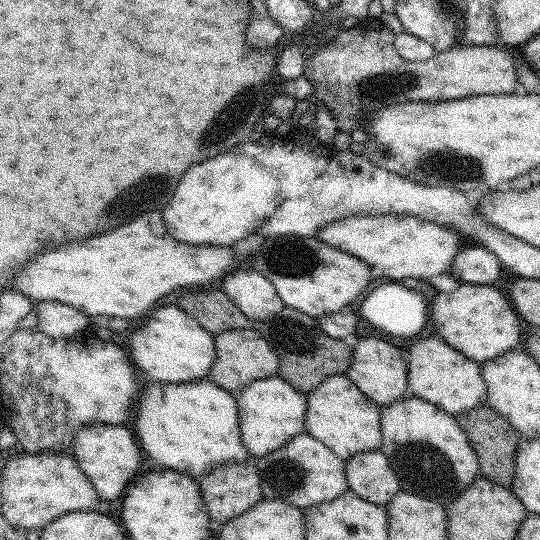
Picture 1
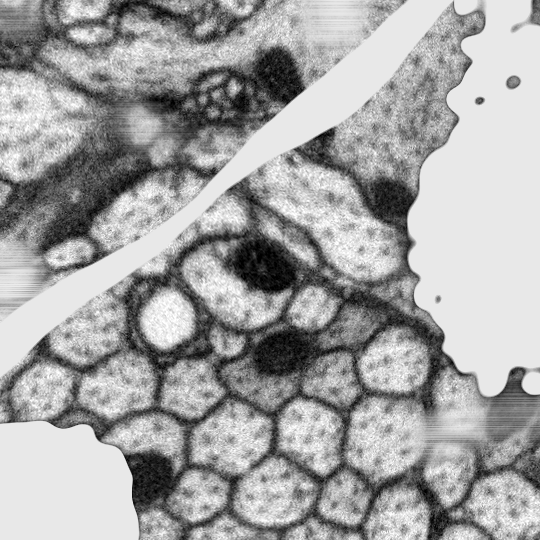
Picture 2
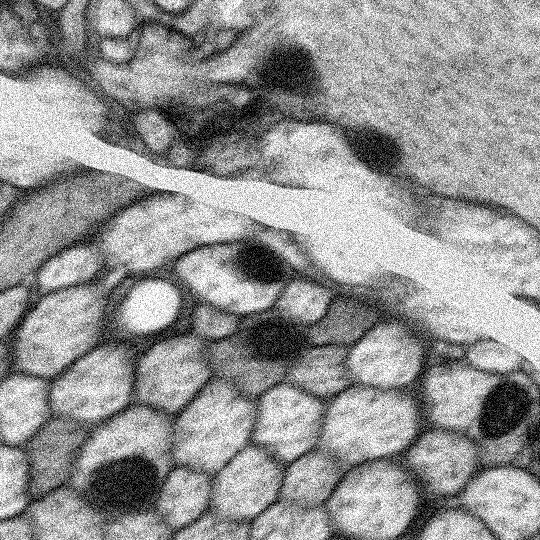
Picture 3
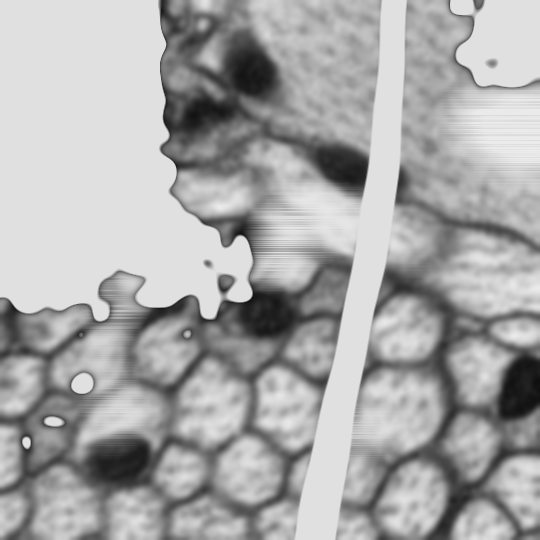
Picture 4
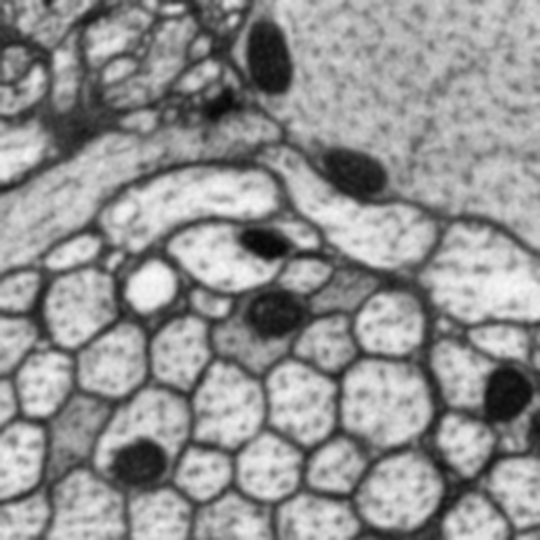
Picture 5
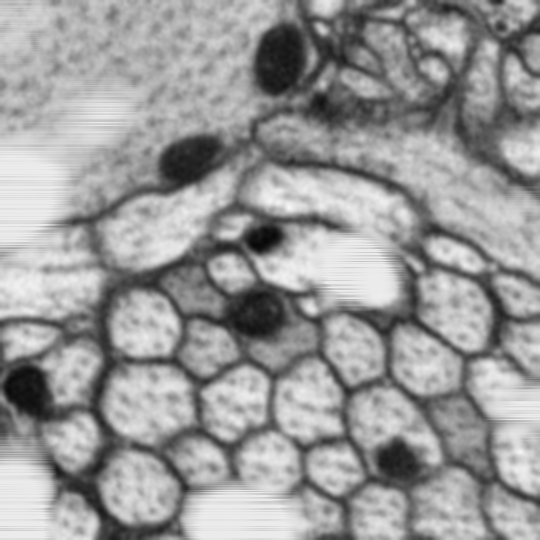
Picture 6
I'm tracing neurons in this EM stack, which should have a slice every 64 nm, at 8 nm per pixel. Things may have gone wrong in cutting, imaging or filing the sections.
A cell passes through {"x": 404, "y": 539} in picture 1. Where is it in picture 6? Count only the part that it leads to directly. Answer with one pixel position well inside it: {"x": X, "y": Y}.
{"x": 376, "y": 518}

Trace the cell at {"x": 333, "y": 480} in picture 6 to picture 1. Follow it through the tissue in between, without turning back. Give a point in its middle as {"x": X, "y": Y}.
{"x": 369, "y": 475}

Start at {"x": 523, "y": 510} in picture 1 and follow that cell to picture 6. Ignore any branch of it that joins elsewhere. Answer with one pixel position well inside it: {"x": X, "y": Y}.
{"x": 446, "y": 507}

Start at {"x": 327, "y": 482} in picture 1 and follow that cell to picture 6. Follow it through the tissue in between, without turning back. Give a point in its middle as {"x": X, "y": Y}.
{"x": 269, "y": 464}

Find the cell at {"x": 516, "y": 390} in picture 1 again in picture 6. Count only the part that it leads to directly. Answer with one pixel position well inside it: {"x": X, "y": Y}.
{"x": 494, "y": 385}

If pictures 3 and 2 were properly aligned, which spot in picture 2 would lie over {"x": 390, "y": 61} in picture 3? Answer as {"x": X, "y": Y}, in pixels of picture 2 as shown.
{"x": 392, "y": 93}

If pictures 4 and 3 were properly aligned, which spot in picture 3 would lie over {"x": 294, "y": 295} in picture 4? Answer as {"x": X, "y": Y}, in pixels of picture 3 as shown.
{"x": 309, "y": 323}

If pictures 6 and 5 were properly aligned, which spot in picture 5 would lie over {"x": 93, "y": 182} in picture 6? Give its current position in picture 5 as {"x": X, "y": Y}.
{"x": 446, "y": 182}

